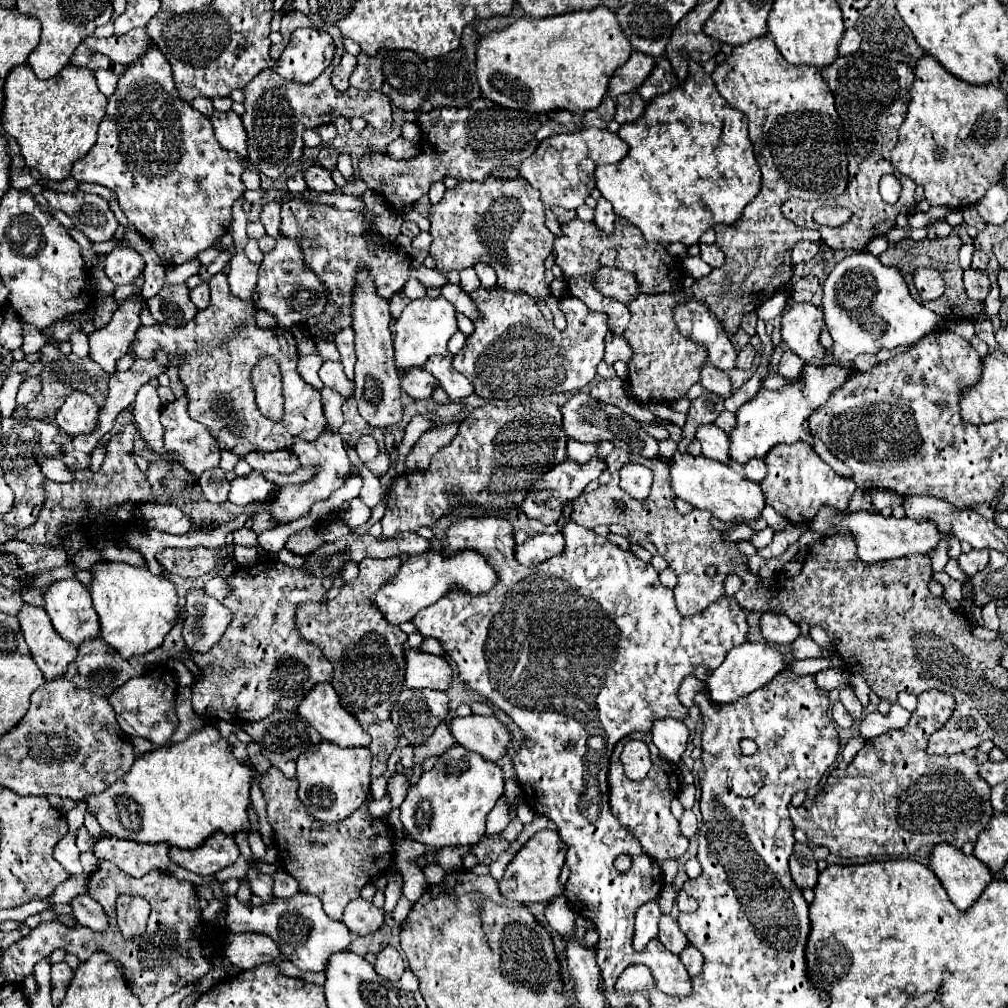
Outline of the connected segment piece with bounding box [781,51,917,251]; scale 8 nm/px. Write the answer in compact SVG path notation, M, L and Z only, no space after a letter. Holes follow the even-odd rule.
M857 51L853 55L837 57L831 65L827 65L827 69L821 69L821 75L835 97L837 113L843 121L847 157L849 157L847 189L837 199L829 199L829 201L791 199L781 205L781 211L795 225L817 229L821 233L823 243L833 249L863 251L873 237L881 237L891 227L895 227L897 213L901 213L901 211L905 215L915 213L913 209L917 205L917 201L915 201L917 185L913 181L909 181L909 179L901 181L903 191L901 191L897 203L893 203L893 205L885 203L879 195L879 179L885 173L895 173L895 169L889 163L889 157L891 157L893 147L897 145L897 131L907 115L907 105L909 105L909 95L897 95L893 91L911 89L913 67ZM825 205L849 207L853 211L849 223L845 223L841 227L827 227L827 225L815 223L813 211L817 207L825 207Z

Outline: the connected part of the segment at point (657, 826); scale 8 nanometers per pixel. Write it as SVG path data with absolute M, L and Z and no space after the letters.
M633 733L633 739L641 739L649 745L651 749L651 769L649 775L643 781L631 781L625 777L619 755L625 747L625 743L629 741L629 737L621 739L611 755L609 761L609 805L611 805L611 813L623 823L623 827L631 829L631 833L639 839L643 851L653 857L655 861L663 861L663 859L677 859L687 851L689 841L681 835L679 831L679 821L671 815L669 805L671 801L677 797L679 793L679 773L677 767L671 765L669 761L665 761L663 757L659 757L657 747L651 741L651 733Z

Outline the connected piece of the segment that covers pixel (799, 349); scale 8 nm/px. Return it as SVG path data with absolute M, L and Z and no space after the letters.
M797 303L783 313L781 337L787 347L803 361L811 357L825 357L827 349L819 343L823 329L823 311L813 303Z

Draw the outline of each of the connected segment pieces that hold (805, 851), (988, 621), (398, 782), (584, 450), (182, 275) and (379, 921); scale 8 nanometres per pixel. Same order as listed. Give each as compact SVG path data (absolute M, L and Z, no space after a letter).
M795 843L793 853L789 857L789 869L799 889L813 887L817 883L817 861L807 843Z
M989 601L985 607L983 607L983 621L985 621L985 627L987 629L999 629L999 617L995 613L995 601Z
M395 773L393 779L389 781L389 787L387 787L387 793L391 797L391 803L393 807L399 807L407 795L407 777Z
M567 441L567 457L573 459L573 461L579 461L579 463L587 463L599 449L601 443L595 443L595 445L587 445L587 443L581 443L578 441Z
M199 259L183 263L183 265L169 265L167 267L167 281L165 283L185 283L191 275L195 275L201 269Z
M359 897L345 907L343 923L357 935L369 935L375 933L375 929L383 927L385 913L383 909L377 909L373 903Z

